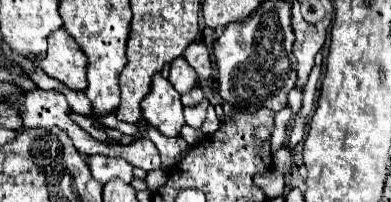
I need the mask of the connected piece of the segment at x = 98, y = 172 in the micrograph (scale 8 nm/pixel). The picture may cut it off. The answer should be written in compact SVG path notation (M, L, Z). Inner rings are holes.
M92 155L88 165L90 165L90 171L92 171L94 179L100 181L100 183L108 183L112 179L122 179L122 181L130 183L134 179L134 173L132 173L134 167L120 157Z

